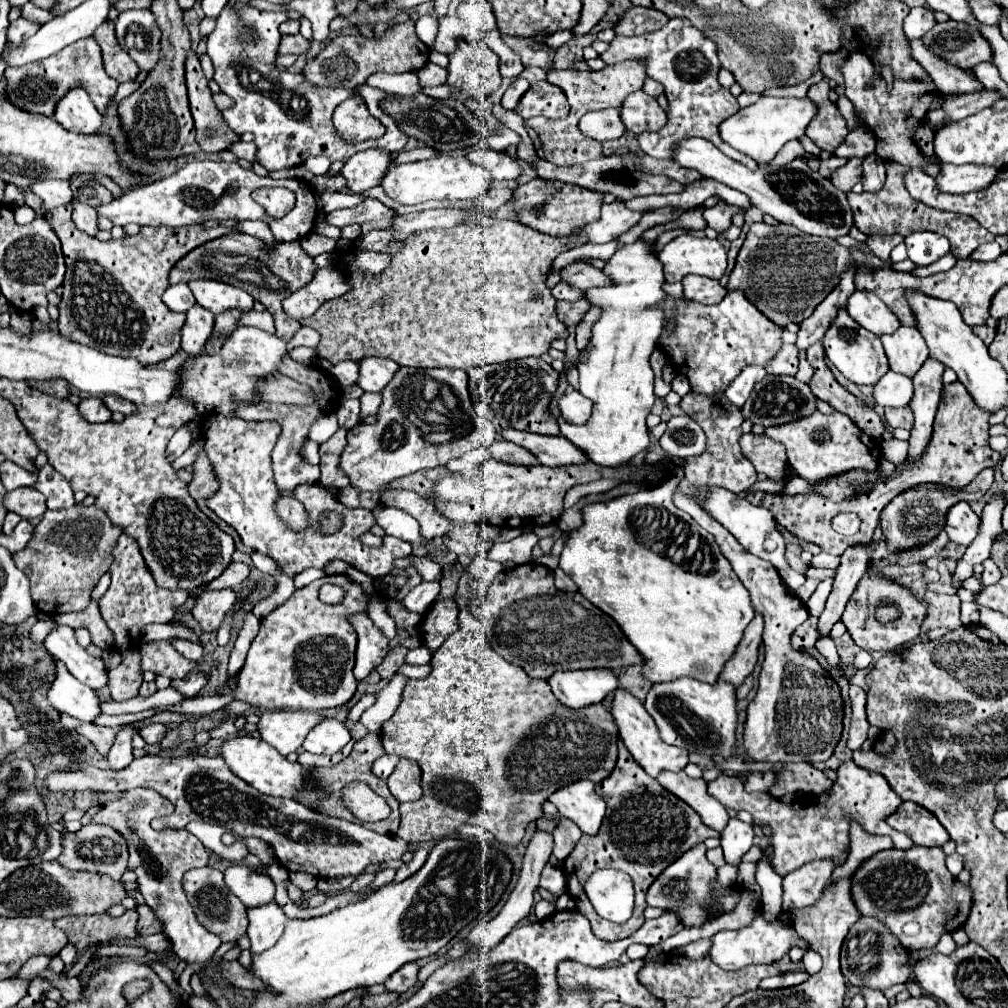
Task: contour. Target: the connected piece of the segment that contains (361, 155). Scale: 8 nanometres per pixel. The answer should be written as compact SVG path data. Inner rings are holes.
M370 148L364 152L356 152L342 168L342 176L348 182L352 192L364 192L382 182L392 162L392 154L386 150Z

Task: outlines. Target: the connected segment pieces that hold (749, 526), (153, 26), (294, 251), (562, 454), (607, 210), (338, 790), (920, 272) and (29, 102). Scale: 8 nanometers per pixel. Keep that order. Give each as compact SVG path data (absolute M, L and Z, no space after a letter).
M712 488L706 496L706 502L704 502L706 510L710 512L710 516L714 520L718 520L726 530L730 530L730 534L754 556L762 558L762 560L768 560L778 572L780 572L780 578L788 584L788 588L792 590L798 590L802 584L804 584L804 574L798 574L794 572L786 558L784 558L784 552L786 552L786 544L784 544L784 536L782 532L778 530L778 520L774 518L774 514L768 510L768 508L760 508L760 506L754 506L750 504L746 498L742 496L734 496L730 490L724 490L724 488Z
M124 10L116 20L118 44L132 56L142 70L154 70L162 60L160 38L162 32L150 10Z
M254 236L216 238L188 252L180 262L176 262L176 266L170 272L170 284L208 278L230 286L240 286L254 300L262 302L266 310L274 316L275 335L282 338L284 342L290 342L294 332L300 328L300 324L294 324L294 320L286 316L286 312L282 310L282 300L288 298L290 292L296 292L302 286L306 286L314 278L316 264L314 258L308 256L300 244L276 244L268 252L264 248L266 244Z
M514 428L502 430L500 436L532 452L538 458L538 462L544 466L570 466L586 462L584 452L576 450L576 446L572 446L572 442L568 442L562 436L542 436Z
M616 200L612 204L602 206L602 216L598 222L592 222L584 228L584 234L588 234L588 240L592 244L606 244L614 236L622 236L628 228L632 228L644 212L630 210L622 200Z
M366 734L360 742L354 744L352 754L350 754L346 760L342 760L340 764L336 764L336 766L332 766L332 768L312 768L314 782L316 782L320 788L324 788L324 790L328 792L328 798L326 798L324 802L320 802L316 808L318 808L320 812L324 812L324 814L338 816L338 818L344 818L344 820L352 820L352 812L350 812L350 810L344 806L344 802L342 802L342 790L344 790L344 786L350 784L350 782L356 782L356 780L358 780L358 782L366 782L366 784L372 788L372 792L376 792L378 796L382 796L382 798L388 802L388 806L392 808L392 812L390 812L388 818L384 818L384 820L380 820L380 822L362 822L362 826L368 828L368 830L372 830L372 832L378 832L378 834L396 834L398 822L400 822L398 802L396 802L396 798L390 794L386 780L376 778L376 776L372 774L372 770L370 770L372 764L374 764L374 760L380 758L380 756L384 756L382 738L380 738L378 734Z
M948 252L944 258L936 260L934 264L924 266L924 268L914 268L910 274L914 274L914 276L932 276L932 274L938 274L938 272L946 272L946 270L950 270L954 264L956 264L956 258Z
M92 36L82 38L40 62L30 62L28 66L22 68L6 68L4 78L6 78L6 96L16 108L44 116L54 116L56 104L76 86L82 86L90 94L98 112L106 116L106 106L118 90L118 82L104 72L100 46Z

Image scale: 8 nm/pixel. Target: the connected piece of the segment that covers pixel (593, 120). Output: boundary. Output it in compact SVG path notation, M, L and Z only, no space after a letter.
M608 108L608 110L598 110L598 112L588 112L580 118L578 122L578 130L588 136L594 138L598 142L606 142L606 140L616 140L624 134L624 126L620 126L620 116L618 116L620 108Z

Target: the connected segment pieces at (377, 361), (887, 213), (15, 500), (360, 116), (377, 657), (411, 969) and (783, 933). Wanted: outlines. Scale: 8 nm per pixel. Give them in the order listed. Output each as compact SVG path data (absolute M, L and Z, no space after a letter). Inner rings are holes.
M364 358L360 360L360 378L358 386L364 392L382 392L388 382L394 378L400 366L386 358Z
M886 162L886 170L888 170L888 180L880 192L876 194L848 192L848 200L854 210L856 228L866 236L872 236L872 234L886 236L886 234L898 234L898 232L902 236L912 232L938 232L948 238L950 252L956 254L956 258L968 258L982 242L994 240L994 234L982 228L972 216L964 216L956 212L940 212L930 206L924 206L922 202L916 202L908 194L908 190L904 190L904 172L908 170L906 166L896 166L896 162Z
M20 488L6 494L4 506L26 520L32 520L46 512L46 498L36 488Z
M358 95L346 99L334 110L334 126L346 142L364 142L384 134L384 126L368 114L368 108Z
M356 612L350 616L354 630L358 632L358 650L356 650L356 666L354 676L358 680L366 678L388 654L390 640L374 626L366 612Z
M410 962L408 966L402 966L400 970L396 970L396 974L392 974L392 978L388 978L388 982L384 986L388 992L402 994L402 992L414 988L416 980L418 980L418 966L414 962Z
M758 914L754 918L752 926L748 926L744 930L734 930L734 932L728 930L728 932L718 932L718 936L712 936L710 954L712 954L714 962L718 966L722 966L724 970L738 970L738 968L744 968L750 964L774 964L784 954L788 954L788 950L792 946L800 946L800 948L808 950L808 944L804 940L800 940L794 930L784 928L780 920L774 920L770 924L762 918L762 914Z

